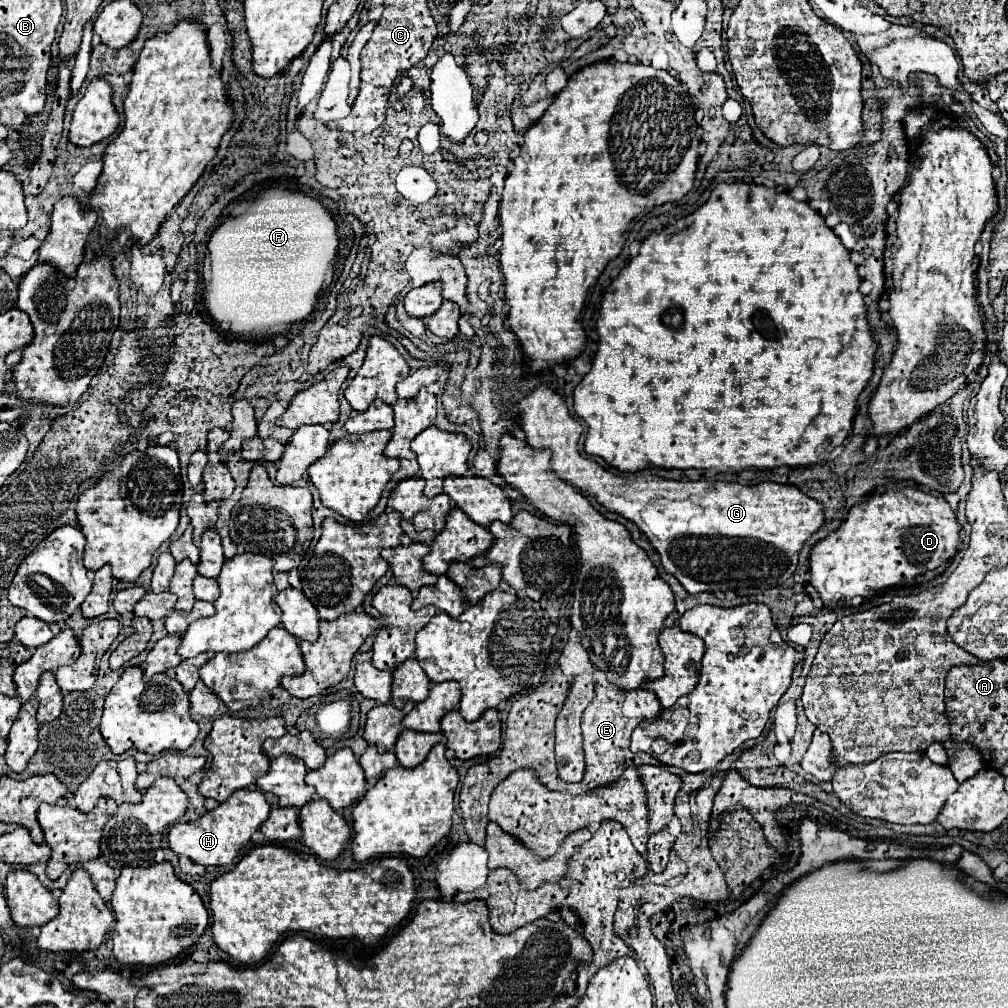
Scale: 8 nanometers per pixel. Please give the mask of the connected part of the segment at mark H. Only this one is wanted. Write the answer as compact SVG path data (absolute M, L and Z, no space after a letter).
M237 790L229 796L227 802L203 814L197 822L189 824L177 822L175 826L171 826L167 834L169 848L175 854L187 856L203 866L227 866L237 858L241 846L267 820L267 816L269 816L269 804L261 790Z

